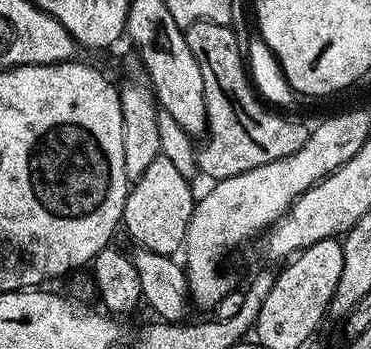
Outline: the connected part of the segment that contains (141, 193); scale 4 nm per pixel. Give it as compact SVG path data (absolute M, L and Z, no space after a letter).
M160 156L151 160L147 172L130 185L129 195L125 197L123 230L137 241L140 249L173 256L184 247L195 201L195 193L189 186L192 186L190 179L184 178L171 160Z

